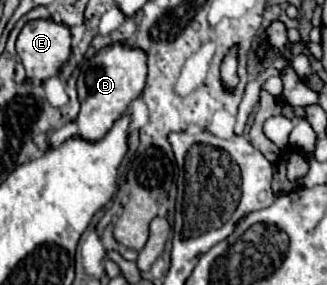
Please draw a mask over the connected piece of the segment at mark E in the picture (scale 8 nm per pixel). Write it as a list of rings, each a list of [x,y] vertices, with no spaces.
[[[32,20],[22,28],[16,52],[30,80],[52,78],[70,58],[70,30],[52,20]]]

